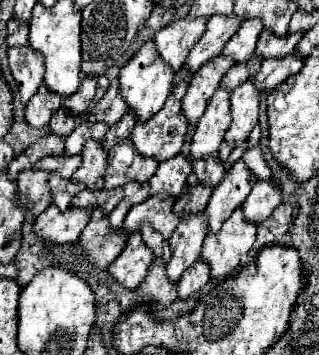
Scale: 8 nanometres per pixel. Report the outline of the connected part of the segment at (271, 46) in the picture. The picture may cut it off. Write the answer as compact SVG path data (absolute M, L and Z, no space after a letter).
M263 29L261 35L259 35L255 53L261 53L265 59L273 57L273 55L281 55L283 57L283 55L287 55L287 53L291 53L295 49L295 45L299 43L301 37L303 37L301 31L287 33L287 37L277 37L273 31Z

